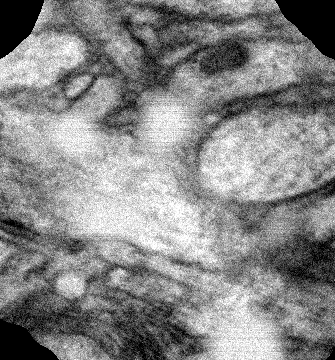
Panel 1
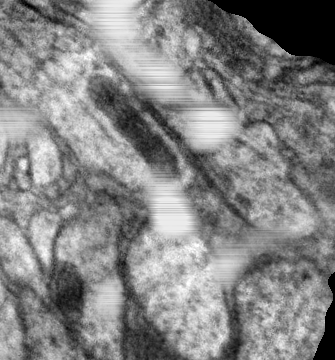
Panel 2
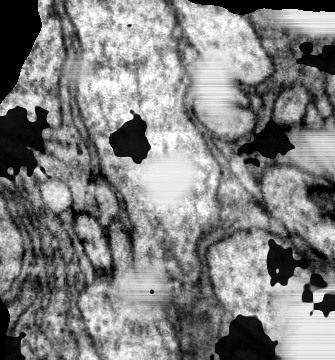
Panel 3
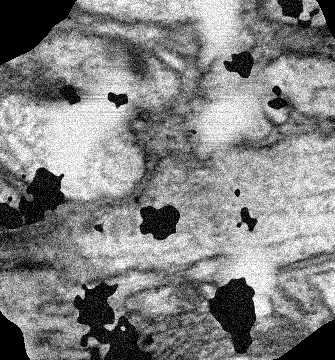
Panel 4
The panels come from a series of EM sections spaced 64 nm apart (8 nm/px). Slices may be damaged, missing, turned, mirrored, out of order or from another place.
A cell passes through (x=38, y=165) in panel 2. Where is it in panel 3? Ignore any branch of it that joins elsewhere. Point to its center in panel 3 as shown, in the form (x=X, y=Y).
(x=228, y=123)

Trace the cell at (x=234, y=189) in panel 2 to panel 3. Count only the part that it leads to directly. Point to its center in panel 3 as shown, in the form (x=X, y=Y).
(x=136, y=337)

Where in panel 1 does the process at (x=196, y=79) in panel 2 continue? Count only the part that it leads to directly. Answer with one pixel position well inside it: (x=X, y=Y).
(x=136, y=282)

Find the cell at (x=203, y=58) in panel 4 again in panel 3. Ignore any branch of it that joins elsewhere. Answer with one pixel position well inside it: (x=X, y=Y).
(x=312, y=120)

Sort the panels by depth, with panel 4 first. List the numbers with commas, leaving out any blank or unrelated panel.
4, 1, 3, 2

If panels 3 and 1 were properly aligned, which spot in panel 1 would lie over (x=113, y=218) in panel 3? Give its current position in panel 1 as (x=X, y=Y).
(x=117, y=252)

